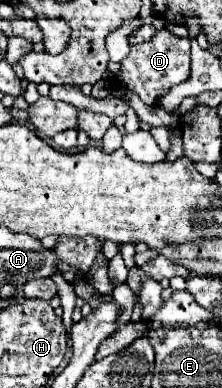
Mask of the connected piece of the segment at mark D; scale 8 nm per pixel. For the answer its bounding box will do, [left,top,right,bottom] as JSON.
[114,28,190,106]

